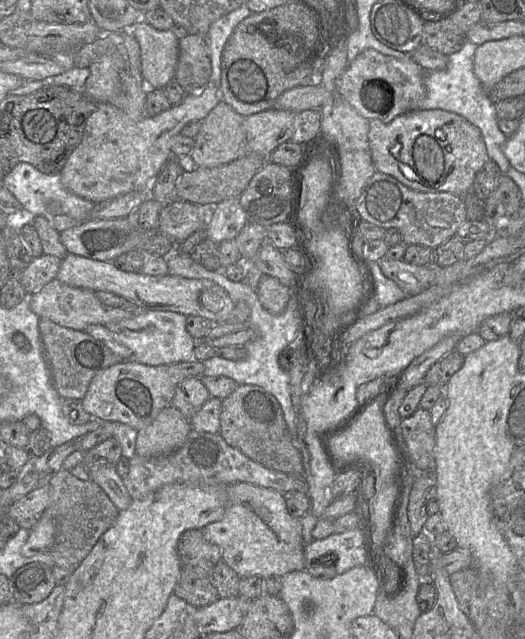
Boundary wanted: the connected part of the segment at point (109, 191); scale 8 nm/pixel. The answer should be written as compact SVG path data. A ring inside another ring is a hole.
M207 83L199 92L186 93L179 104L171 105L169 109L156 116L144 115L140 119L130 118L124 111L110 103L97 103L95 111L86 120L81 142L71 153L60 172L64 188L94 203L132 191L145 190L151 185L162 167L172 156L172 138L180 134L186 123L203 120L219 101L219 89L213 83Z

